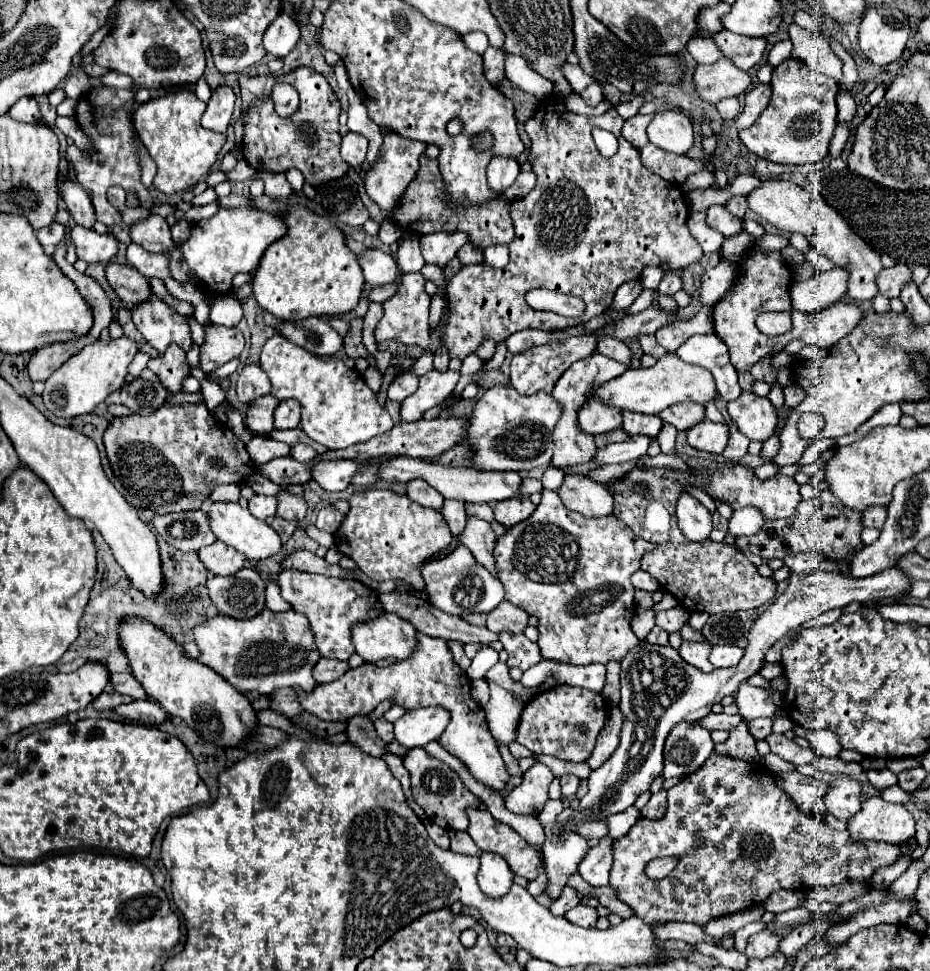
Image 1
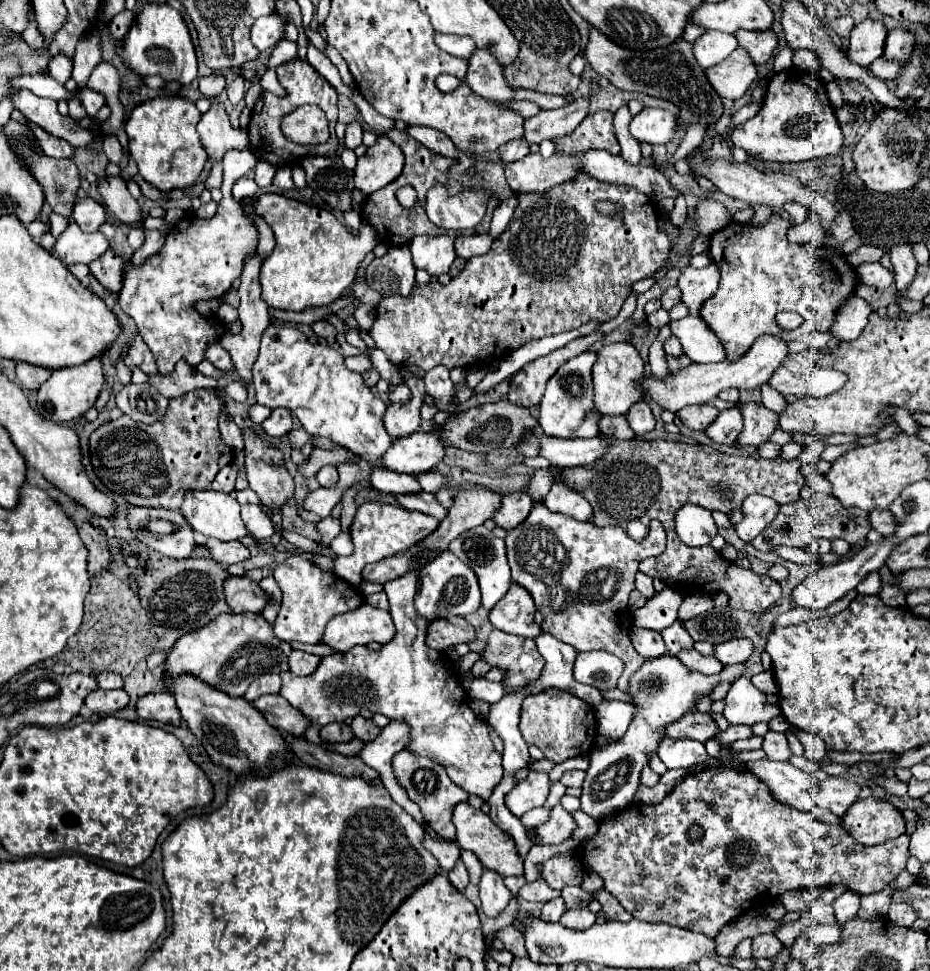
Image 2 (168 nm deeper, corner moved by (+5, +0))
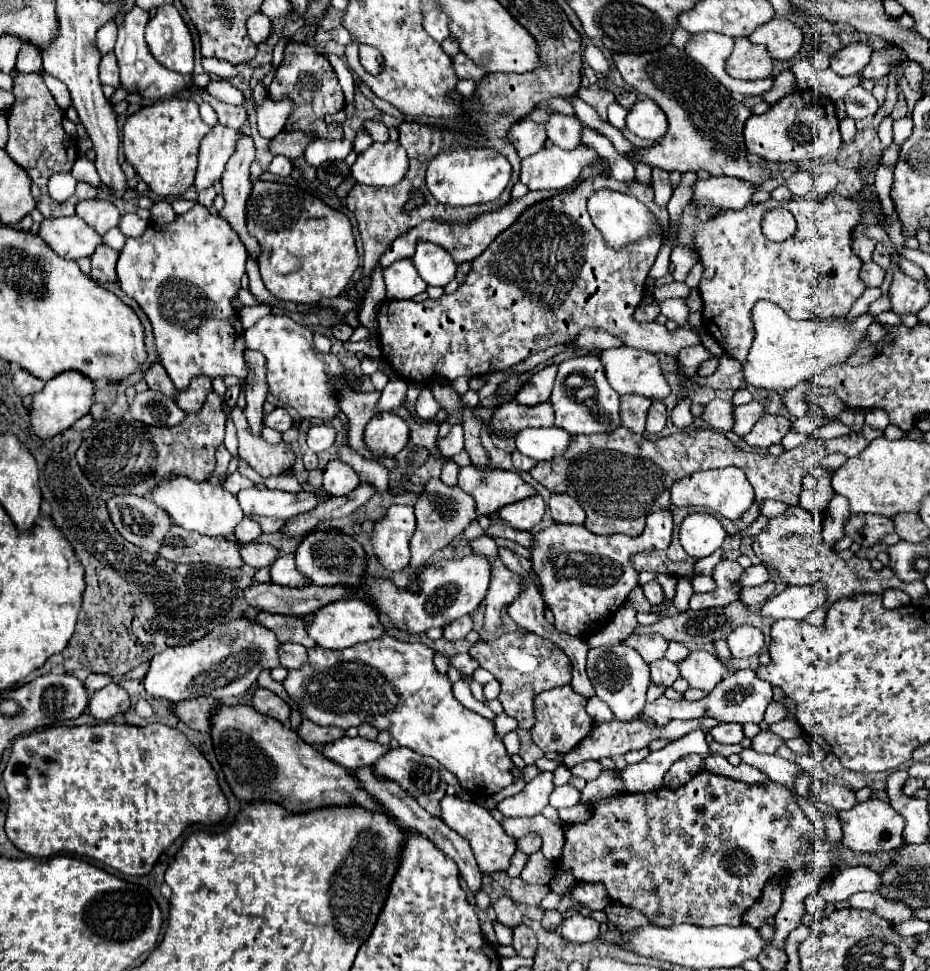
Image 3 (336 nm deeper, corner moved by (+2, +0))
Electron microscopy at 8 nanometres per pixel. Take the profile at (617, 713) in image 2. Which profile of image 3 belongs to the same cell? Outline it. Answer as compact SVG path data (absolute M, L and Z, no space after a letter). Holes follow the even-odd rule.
M750 669L746 671L736 671L726 675L716 687L714 691L710 691L710 695L702 701L670 701L664 695L652 703L646 703L644 709L640 711L640 719L642 721L654 721L656 725L664 725L670 719L696 719L696 717L712 717L718 719L720 723L760 723L764 719L764 711L772 701L772 685L758 679L758 675Z

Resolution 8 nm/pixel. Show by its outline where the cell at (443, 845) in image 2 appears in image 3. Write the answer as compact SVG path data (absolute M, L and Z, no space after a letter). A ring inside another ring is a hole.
M366 765L366 767L360 767L360 769L352 771L352 775L358 779L358 783L360 783L360 787L362 787L364 791L368 791L392 817L396 817L396 821L398 821L402 827L406 827L406 829L410 829L410 831L414 831L414 833L420 833L422 837L426 837L428 841L432 841L446 857L450 857L450 859L458 865L458 871L460 871L462 879L466 881L466 885L470 887L472 893L480 889L482 873L480 873L480 869L478 869L478 865L476 865L476 861L474 861L470 843L468 843L464 837L460 837L460 835L458 835L454 829L450 829L444 821L440 821L438 817L434 817L434 815L430 815L426 809L422 809L422 807L418 805L418 801L414 801L414 797L410 797L410 793L404 793L402 787L398 789L398 783L396 783L396 781L376 777L374 767L368 767L368 765Z

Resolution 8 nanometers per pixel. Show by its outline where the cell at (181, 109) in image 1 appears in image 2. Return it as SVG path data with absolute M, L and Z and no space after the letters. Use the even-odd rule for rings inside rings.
M153 97L141 101L131 111L125 123L125 131L129 137L129 153L147 183L151 183L163 193L195 185L207 161L207 153L201 147L199 135L195 131L199 119L201 113L197 111L195 103L185 97Z

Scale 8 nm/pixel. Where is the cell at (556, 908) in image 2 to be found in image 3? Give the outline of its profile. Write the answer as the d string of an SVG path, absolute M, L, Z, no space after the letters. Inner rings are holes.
M554 909L544 911L542 925L544 925L544 929L548 929L548 931L556 931L556 929L562 925L562 913L558 913L558 911L554 911Z

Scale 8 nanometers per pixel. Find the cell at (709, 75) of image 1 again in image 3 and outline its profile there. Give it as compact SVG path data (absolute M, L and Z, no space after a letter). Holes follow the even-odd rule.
M736 39L734 51L726 61L726 71L734 79L764 79L772 73L772 59L766 53L766 47L754 45L748 39Z

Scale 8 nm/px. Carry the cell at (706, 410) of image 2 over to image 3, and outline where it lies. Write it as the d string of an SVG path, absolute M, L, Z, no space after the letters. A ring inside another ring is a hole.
M712 399L702 413L702 421L706 425L710 425L716 431L730 431L732 423L734 423L734 405L730 401L722 401L722 399Z

